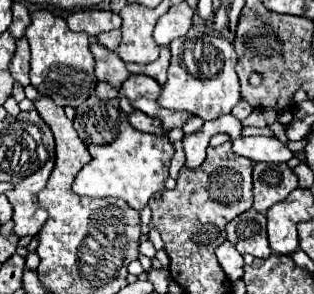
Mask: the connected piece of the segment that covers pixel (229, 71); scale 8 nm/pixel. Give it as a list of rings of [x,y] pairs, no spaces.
[[[191,29],[183,39],[169,43],[171,65],[167,71],[167,81],[159,95],[159,105],[175,111],[189,111],[203,121],[213,121],[221,115],[231,113],[239,103],[239,77],[237,77],[237,55],[231,43],[223,37],[201,35]]]

